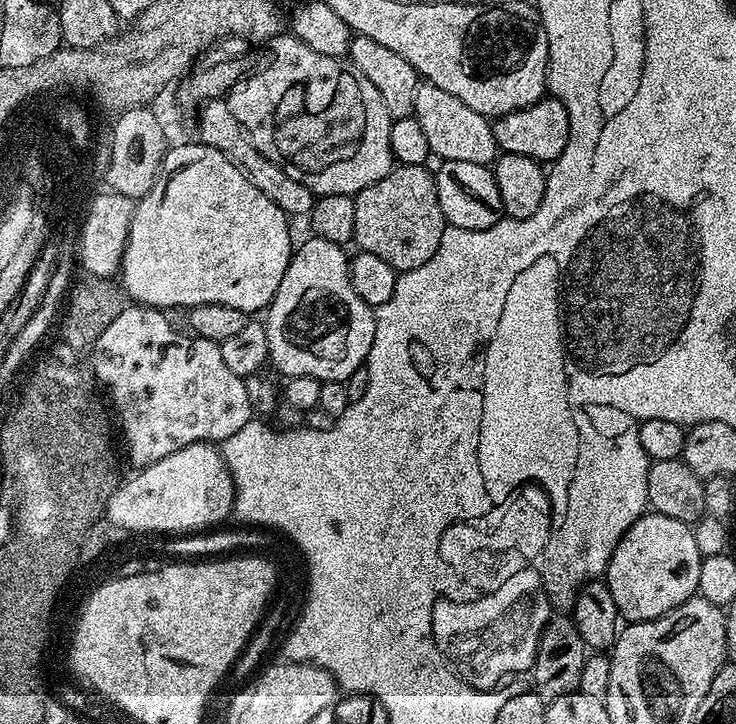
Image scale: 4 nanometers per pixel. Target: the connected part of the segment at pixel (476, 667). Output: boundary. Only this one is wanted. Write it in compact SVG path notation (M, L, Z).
M520 572L520 576L512 576L496 596L488 596L488 600L480 600L480 604L464 604L460 608L455 598L437 599L432 605L432 637L439 655L448 661L459 676L471 686L481 690L492 690L503 676L512 676L515 672L527 673L536 663L536 651L540 645L540 635L554 613L544 604L544 592L540 588L540 580L532 576L532 572Z

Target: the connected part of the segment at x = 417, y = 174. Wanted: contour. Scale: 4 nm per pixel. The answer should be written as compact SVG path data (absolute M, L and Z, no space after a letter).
M402 164L393 167L386 178L366 190L357 192L354 206L355 247L362 252L378 254L397 273L409 272L434 258L442 242L446 221L438 202L436 178L423 164Z

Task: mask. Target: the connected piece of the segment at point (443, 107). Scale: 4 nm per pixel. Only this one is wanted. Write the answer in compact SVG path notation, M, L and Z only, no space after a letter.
M427 82L421 83L413 96L413 115L425 131L432 153L444 160L473 162L478 165L491 165L495 161L499 148L489 117L471 110L470 106L446 90L439 90Z

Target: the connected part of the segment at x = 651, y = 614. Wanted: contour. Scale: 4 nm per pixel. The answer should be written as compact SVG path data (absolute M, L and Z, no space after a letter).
M649 511L638 517L634 526L630 526L630 530L626 530L626 534L612 552L606 573L606 583L610 595L614 598L614 606L621 617L628 622L653 620L664 616L670 610L682 606L682 602L697 595L701 559L698 542L694 542L694 534L689 525L678 522L678 518L666 518L666 514Z

